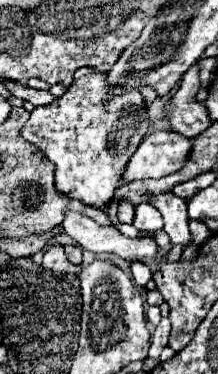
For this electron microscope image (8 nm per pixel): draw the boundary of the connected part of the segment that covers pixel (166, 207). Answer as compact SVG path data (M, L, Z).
M168 191L168 193L160 193L160 195L152 197L150 203L162 213L164 231L170 235L170 241L174 245L188 245L190 243L190 231L188 231L186 201Z

